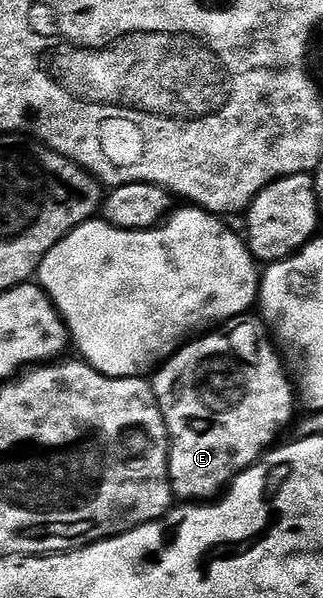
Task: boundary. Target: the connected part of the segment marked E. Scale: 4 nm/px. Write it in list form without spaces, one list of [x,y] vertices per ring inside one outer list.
[[[249,320],[238,321],[229,328],[234,330],[226,334],[209,332],[190,341],[152,375],[151,385],[169,433],[171,488],[182,503],[204,504],[224,495],[241,473],[265,457],[278,441],[276,438],[284,430],[286,433],[294,421],[295,387],[283,359],[275,349],[264,321],[245,321]]]

